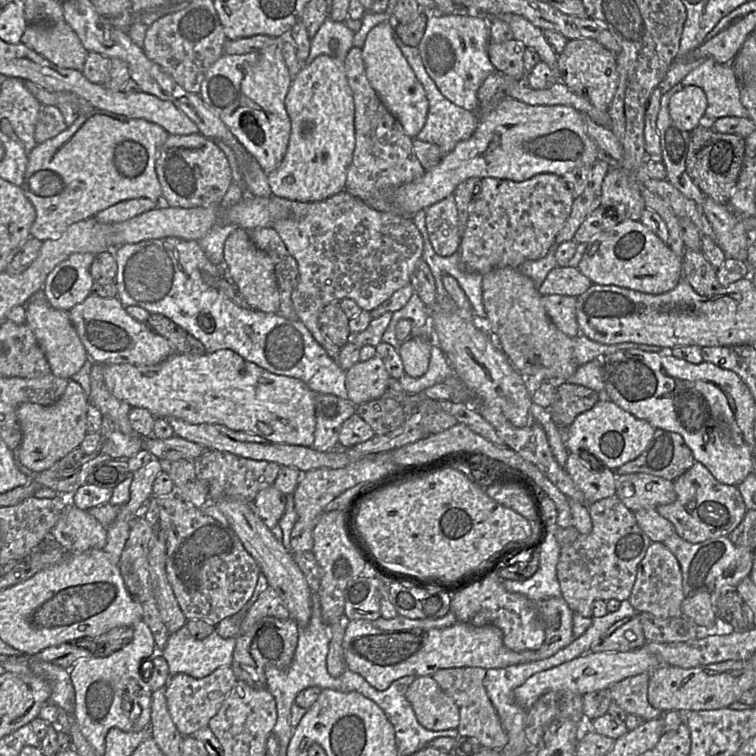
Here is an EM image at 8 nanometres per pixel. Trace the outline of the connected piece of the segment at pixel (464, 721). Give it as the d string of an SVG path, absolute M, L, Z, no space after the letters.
M481 667L449 668L436 671L432 678L459 708L459 737L472 737L477 739L483 748L501 750L508 743L508 735L484 687L486 672L487 670Z

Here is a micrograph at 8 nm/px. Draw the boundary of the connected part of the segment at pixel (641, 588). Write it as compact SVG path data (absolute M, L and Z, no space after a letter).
M652 542L637 567L628 601L637 612L647 612L655 617L668 619L682 616L683 599L682 573L677 558L662 542Z

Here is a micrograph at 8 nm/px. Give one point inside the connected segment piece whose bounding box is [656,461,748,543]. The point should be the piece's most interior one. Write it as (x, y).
(704, 508)

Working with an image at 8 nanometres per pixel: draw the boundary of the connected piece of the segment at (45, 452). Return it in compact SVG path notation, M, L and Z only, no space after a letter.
M70 380L61 398L52 405L21 403L16 410L22 429L22 441L16 450L16 459L34 473L52 467L72 450L79 448L87 434L89 398L77 382Z

